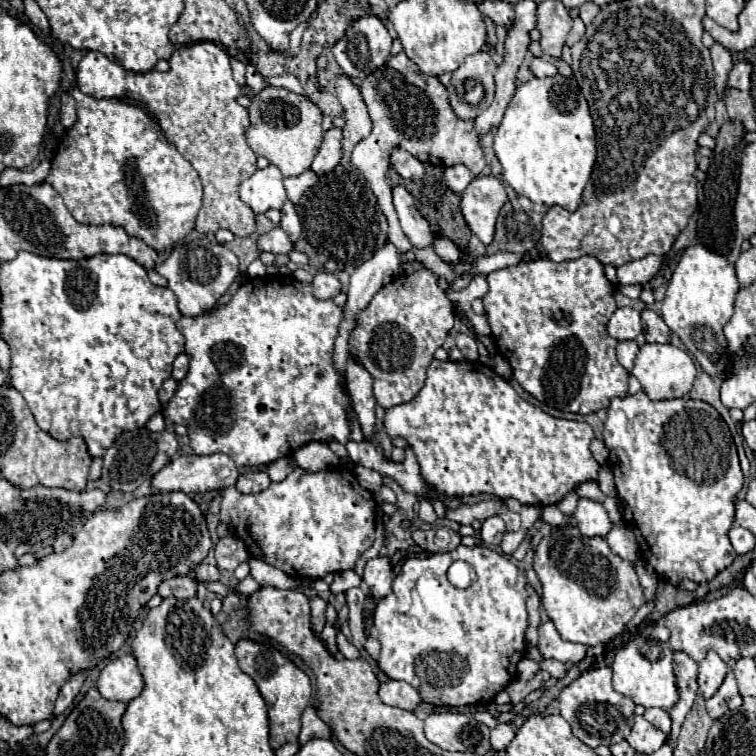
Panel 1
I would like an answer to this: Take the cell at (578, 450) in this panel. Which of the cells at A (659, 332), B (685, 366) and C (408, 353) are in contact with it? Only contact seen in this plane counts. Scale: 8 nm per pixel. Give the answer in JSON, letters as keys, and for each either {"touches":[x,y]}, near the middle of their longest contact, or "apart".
{"A":"apart","B":"apart","C":{"touches":[417,392]}}

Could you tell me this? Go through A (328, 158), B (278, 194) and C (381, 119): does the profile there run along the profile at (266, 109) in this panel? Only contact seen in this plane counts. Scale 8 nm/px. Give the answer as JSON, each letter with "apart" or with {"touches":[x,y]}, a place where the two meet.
{"A":{"touches":[317,151]},"B":{"touches":[278,168]},"C":"apart"}

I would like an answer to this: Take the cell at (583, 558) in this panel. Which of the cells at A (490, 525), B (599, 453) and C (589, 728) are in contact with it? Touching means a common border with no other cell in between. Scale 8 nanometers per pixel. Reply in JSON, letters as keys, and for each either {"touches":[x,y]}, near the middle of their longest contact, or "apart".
{"A":"apart","B":"apart","C":"apart"}

